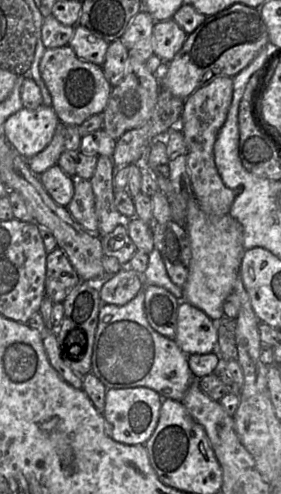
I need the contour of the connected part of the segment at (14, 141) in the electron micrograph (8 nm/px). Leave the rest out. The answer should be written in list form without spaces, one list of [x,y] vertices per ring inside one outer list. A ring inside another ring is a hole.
[[[52,106],[22,107],[5,121],[2,132],[21,156],[30,159],[51,142],[59,123]]]

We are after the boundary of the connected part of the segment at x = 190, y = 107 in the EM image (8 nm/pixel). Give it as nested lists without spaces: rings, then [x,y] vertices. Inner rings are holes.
[[[215,76],[189,95],[180,116],[181,132],[187,147],[187,167],[194,197],[201,209],[210,215],[228,214],[235,198],[223,183],[215,165],[213,147],[225,123],[233,97],[233,77]]]

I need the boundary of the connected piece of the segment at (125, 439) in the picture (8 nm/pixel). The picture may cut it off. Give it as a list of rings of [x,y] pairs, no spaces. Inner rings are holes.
[[[148,387],[107,389],[103,416],[108,434],[119,443],[145,445],[157,426],[161,404],[162,397]]]

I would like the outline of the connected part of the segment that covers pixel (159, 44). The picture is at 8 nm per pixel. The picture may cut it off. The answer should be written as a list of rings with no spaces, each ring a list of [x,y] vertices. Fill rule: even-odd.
[[[173,20],[155,21],[153,51],[164,63],[170,62],[183,46],[187,33]]]

